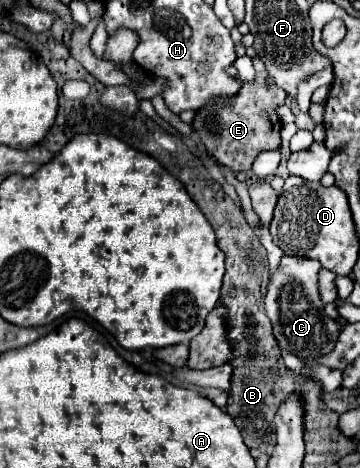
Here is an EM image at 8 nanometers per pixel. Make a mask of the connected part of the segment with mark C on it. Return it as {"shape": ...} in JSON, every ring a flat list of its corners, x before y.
{"shape":[[284,255,278,269,272,273,268,283,268,293,264,299,266,315,274,327,274,339,280,349,300,357,300,359,320,359,328,355,336,347,336,339,340,335,340,327,334,319,324,313,324,303,318,293,318,271,320,263,304,257,288,257]]}

